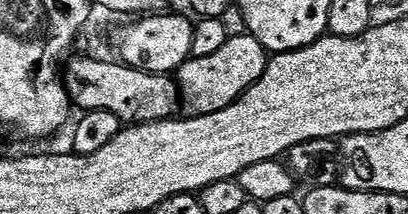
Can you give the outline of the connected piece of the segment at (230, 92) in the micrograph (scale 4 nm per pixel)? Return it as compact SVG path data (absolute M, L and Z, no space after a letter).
M248 32L229 38L224 48L212 52L212 56L191 57L176 72L180 106L187 115L199 118L212 112L228 108L260 76L264 76L268 61L268 51Z

